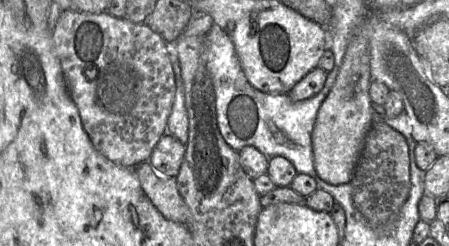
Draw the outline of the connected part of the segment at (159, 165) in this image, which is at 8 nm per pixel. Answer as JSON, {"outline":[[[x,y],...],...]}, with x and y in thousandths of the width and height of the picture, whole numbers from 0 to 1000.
{"outline":[[[370,537],[343,598],[332,663],[359,715],[392,724],[412,622],[412,589]]]}

